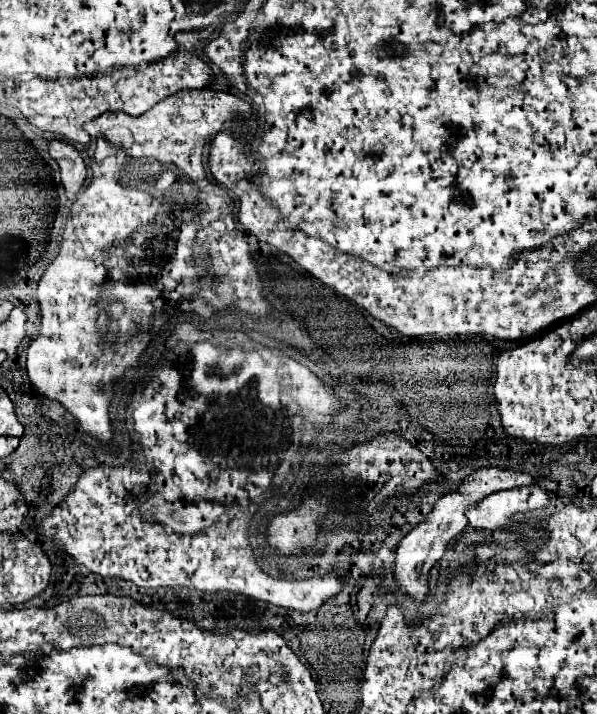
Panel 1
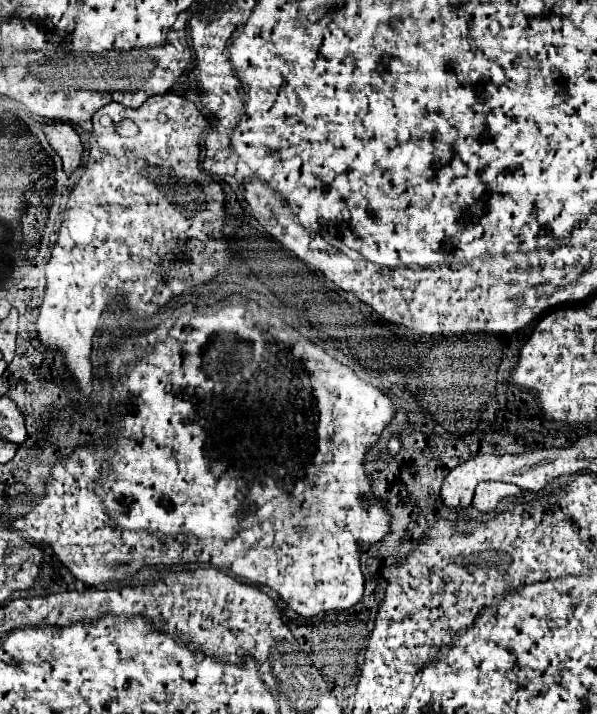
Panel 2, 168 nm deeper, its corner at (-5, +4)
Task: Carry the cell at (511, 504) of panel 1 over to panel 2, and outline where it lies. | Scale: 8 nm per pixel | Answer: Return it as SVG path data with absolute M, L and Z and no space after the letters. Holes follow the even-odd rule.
M482 481L476 487L476 495L474 495L474 507L482 513L490 513L496 509L496 505L500 503L502 497L510 497L510 495L518 495L520 487L516 485L508 485L502 481Z

